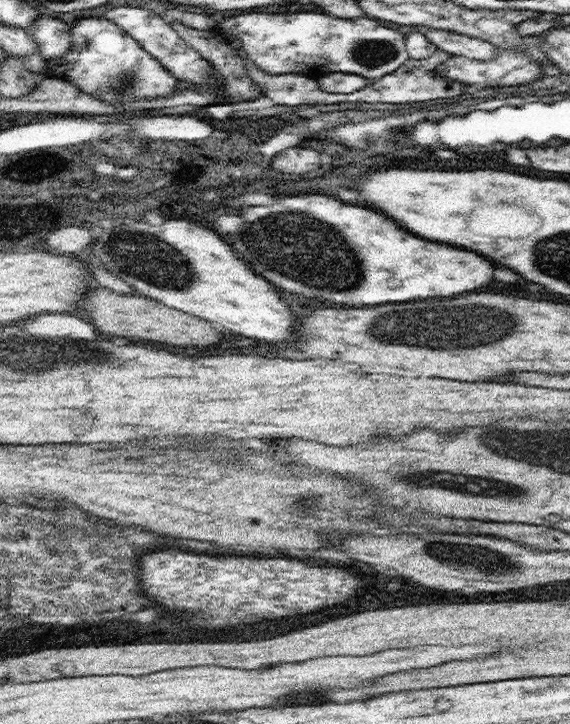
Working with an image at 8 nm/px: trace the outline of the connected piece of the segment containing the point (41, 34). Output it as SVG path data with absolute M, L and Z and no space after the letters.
M38 15L28 29L38 45L39 52L47 59L63 57L70 48L71 26L61 19Z

